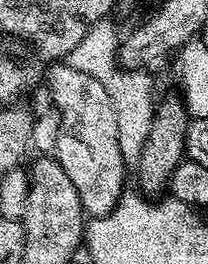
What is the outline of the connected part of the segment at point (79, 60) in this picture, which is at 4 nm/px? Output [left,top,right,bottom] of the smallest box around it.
[64,18,155,164]

